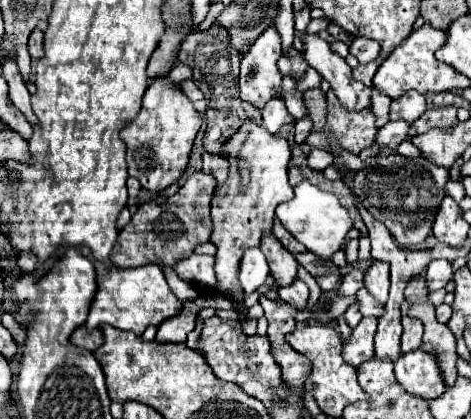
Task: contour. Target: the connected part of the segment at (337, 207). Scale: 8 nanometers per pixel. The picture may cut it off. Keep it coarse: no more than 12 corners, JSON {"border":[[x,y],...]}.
{"border":[[308,180],[276,218],[328,260],[352,218],[332,192]]}

